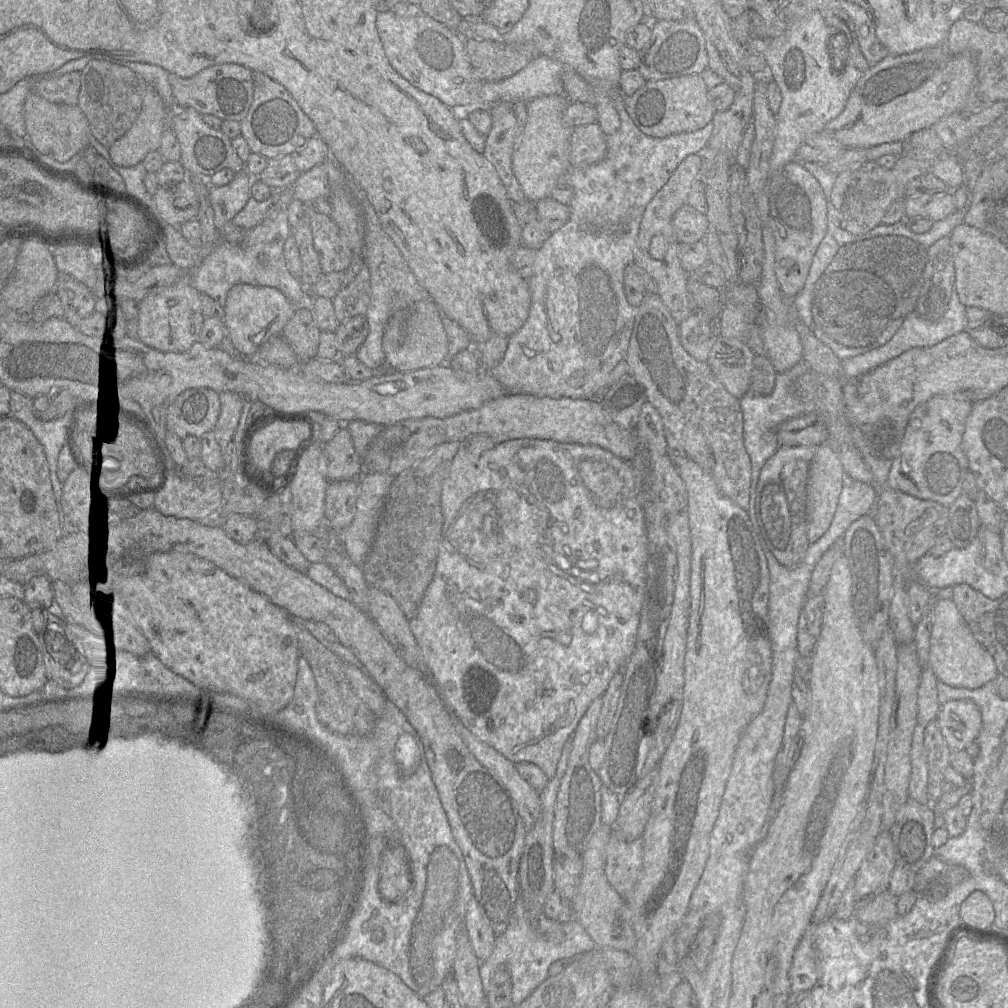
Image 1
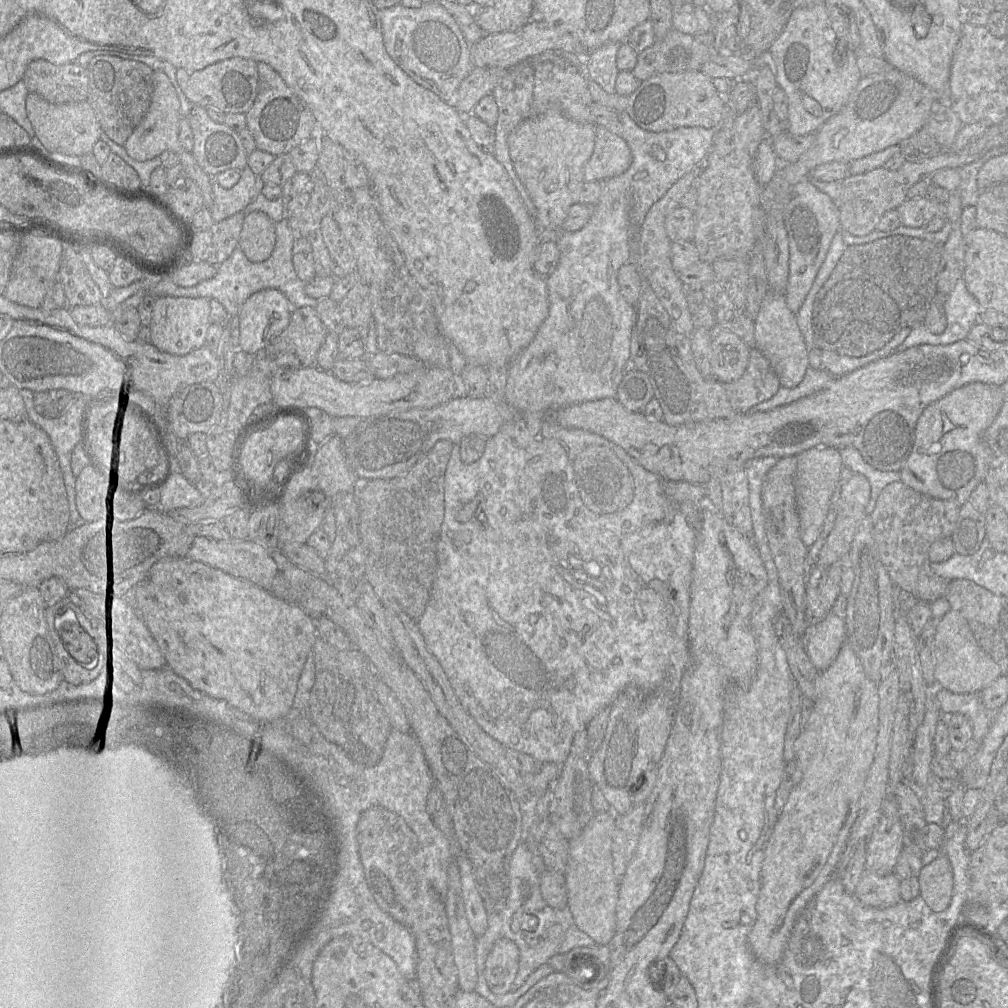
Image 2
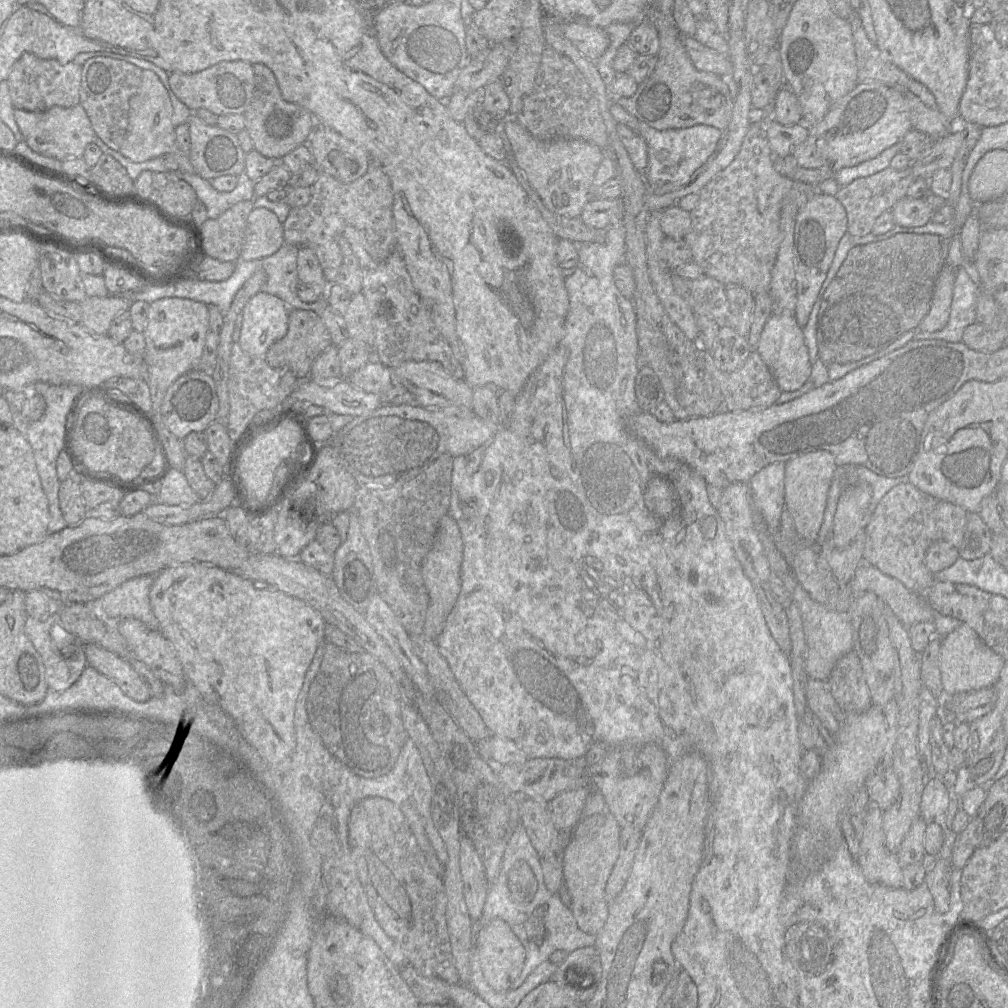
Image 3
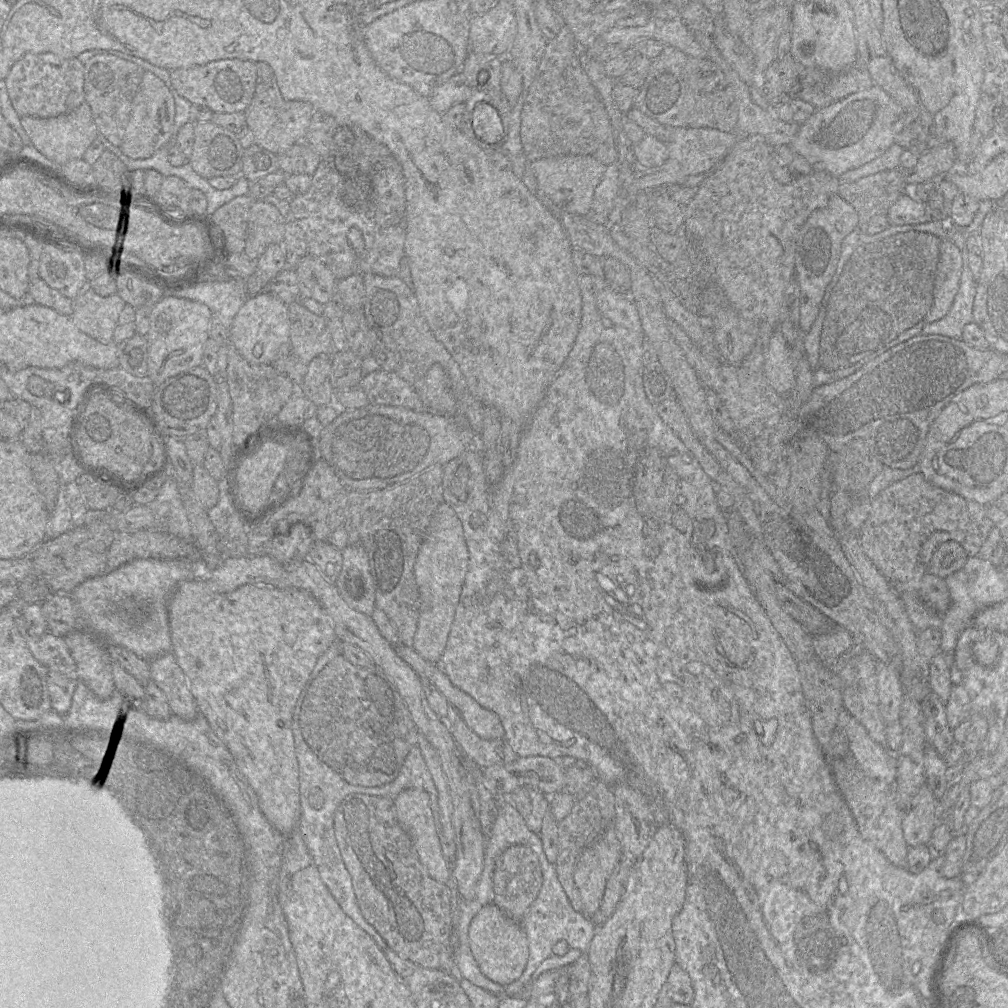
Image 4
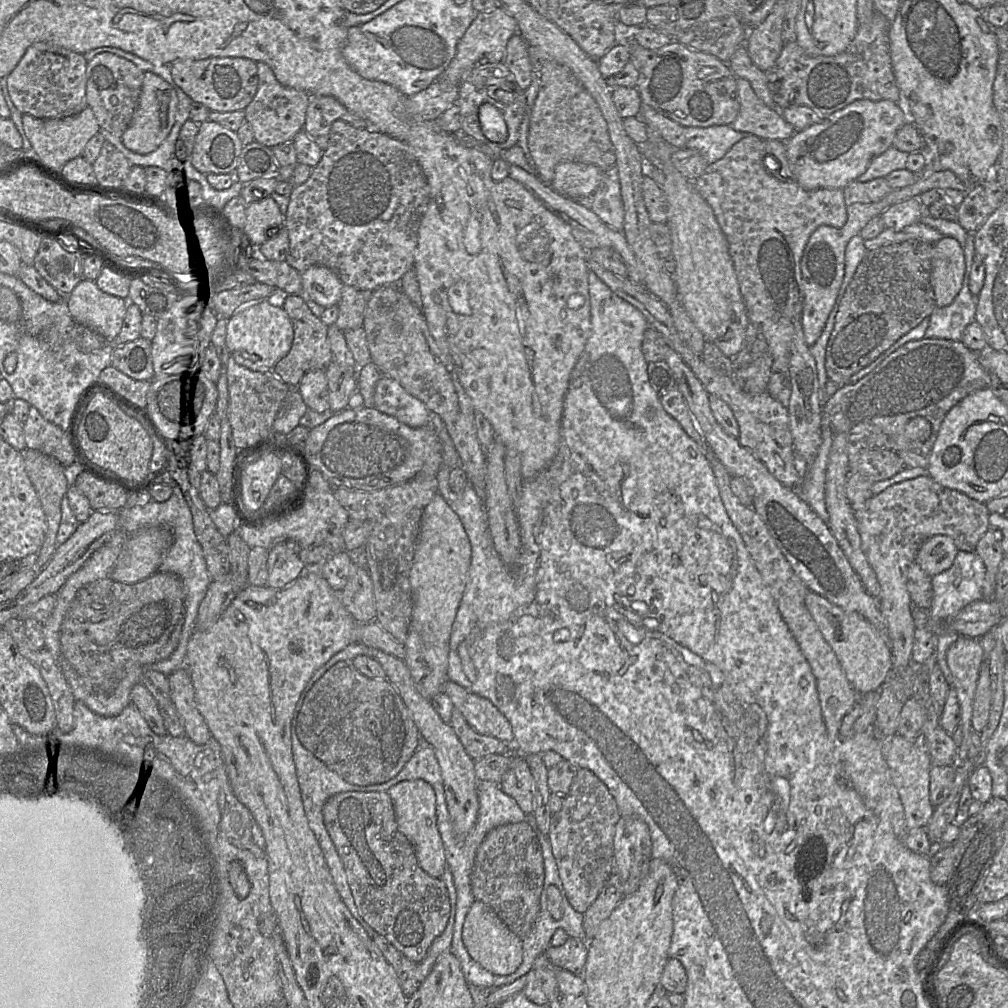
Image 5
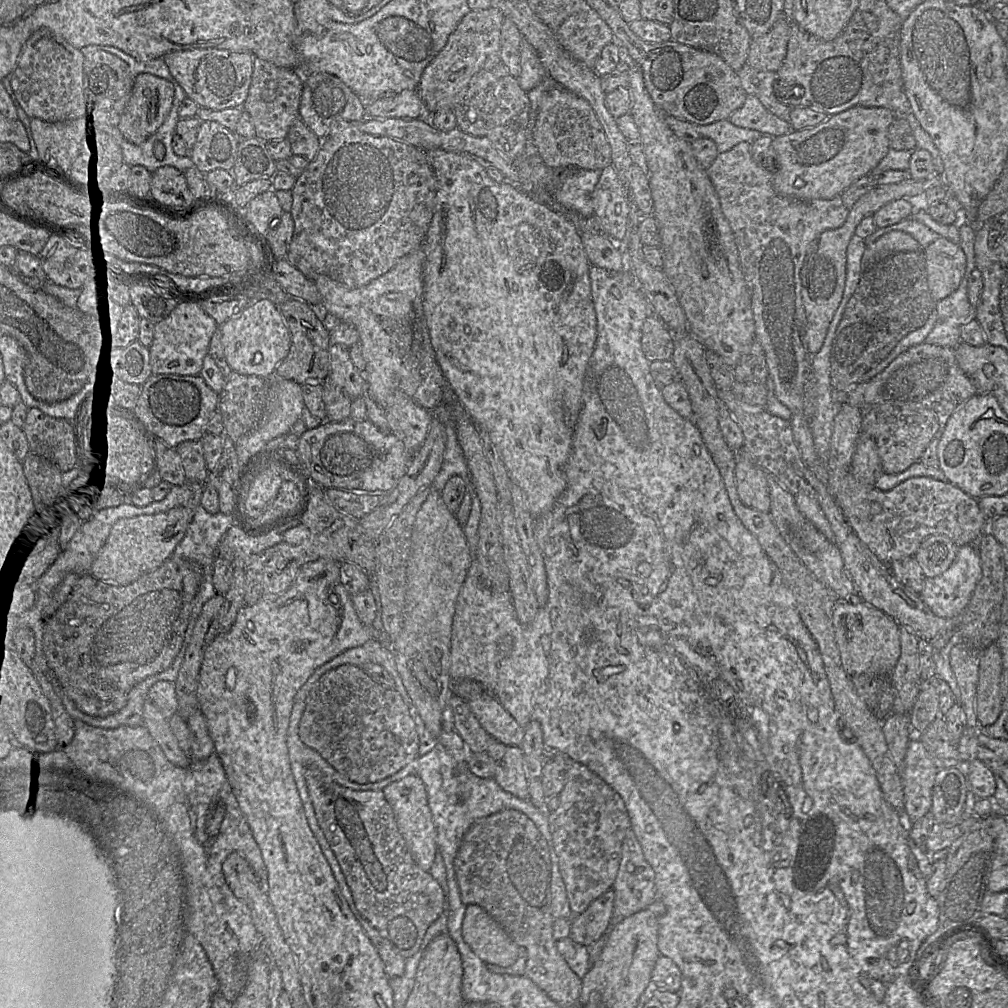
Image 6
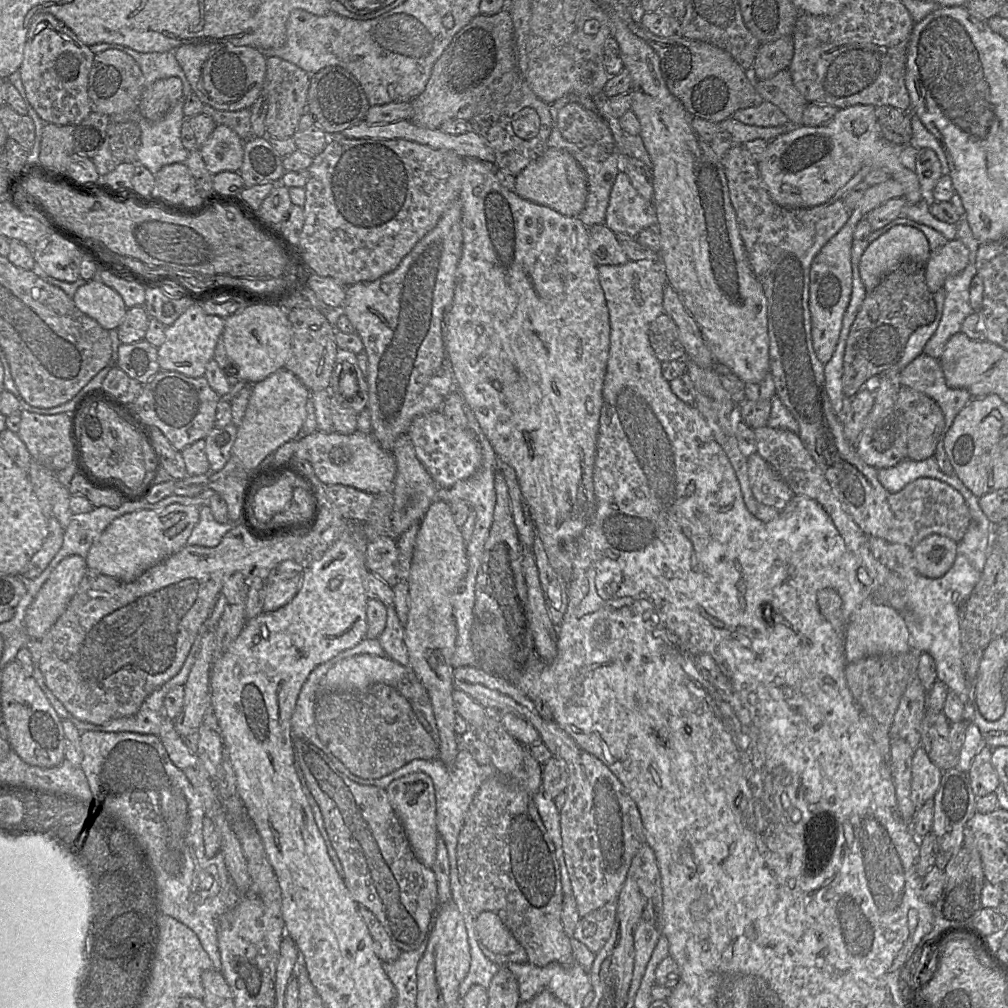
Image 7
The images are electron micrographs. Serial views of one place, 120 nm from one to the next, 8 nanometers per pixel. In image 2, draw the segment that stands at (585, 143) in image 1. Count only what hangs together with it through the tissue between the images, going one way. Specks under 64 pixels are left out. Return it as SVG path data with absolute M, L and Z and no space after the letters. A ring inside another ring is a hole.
M602 125L595 127L595 146L584 168L585 182L603 181L625 172L632 161L626 141Z

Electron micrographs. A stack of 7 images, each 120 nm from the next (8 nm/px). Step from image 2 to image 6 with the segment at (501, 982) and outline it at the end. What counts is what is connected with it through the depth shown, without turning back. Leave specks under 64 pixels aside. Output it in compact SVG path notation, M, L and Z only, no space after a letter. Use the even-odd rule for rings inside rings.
M467 905L462 934L473 953L484 963L508 967L519 957L520 947L479 905Z

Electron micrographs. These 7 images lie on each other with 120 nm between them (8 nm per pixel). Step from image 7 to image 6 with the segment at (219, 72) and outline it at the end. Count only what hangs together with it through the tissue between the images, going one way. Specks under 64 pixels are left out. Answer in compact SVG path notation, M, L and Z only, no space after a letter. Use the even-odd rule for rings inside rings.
M216 48L174 51L162 59L186 96L201 108L221 111L241 108L247 99L252 81L254 56Z

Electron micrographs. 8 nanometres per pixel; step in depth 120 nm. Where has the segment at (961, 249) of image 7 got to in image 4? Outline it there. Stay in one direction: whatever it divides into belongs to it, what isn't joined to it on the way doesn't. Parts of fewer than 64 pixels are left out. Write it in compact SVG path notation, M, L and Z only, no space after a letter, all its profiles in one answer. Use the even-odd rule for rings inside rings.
M943 238L934 280L933 303L923 320L925 324L940 320L948 313L959 289L962 270L962 251L951 240Z

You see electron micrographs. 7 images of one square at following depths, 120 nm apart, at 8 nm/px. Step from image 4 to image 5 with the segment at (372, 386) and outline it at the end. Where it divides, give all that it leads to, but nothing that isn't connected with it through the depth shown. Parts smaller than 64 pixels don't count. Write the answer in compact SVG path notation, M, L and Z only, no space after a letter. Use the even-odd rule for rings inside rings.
M388 376L376 383L373 407L411 428L432 425L433 415L425 404Z

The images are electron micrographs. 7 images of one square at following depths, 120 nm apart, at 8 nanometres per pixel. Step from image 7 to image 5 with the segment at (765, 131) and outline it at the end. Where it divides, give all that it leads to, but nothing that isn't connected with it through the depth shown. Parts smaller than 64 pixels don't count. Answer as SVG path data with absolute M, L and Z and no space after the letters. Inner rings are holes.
M730 125L684 127L685 148L698 151L712 164L721 159L738 141L749 134L734 130Z

